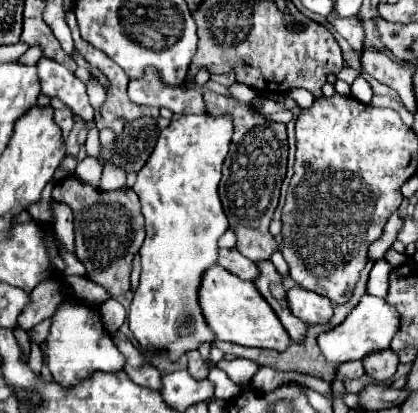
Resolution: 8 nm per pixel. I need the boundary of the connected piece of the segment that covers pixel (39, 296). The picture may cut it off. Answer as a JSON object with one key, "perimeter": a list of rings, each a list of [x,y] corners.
{"perimeter":[[[56,280],[42,282],[30,292],[30,302],[24,306],[22,314],[18,316],[16,328],[22,328],[24,332],[28,332],[32,326],[50,318],[56,306],[60,304],[60,300],[62,300],[62,284],[58,284]]]}

